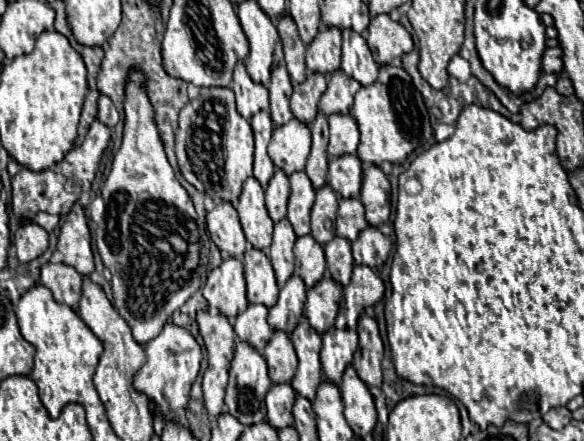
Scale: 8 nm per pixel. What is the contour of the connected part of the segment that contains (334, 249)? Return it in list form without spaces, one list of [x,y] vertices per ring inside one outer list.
[[[335,236],[325,248],[325,258],[327,258],[327,272],[329,276],[341,284],[347,286],[351,272],[353,272],[353,258],[351,258],[351,242],[347,242],[341,236]]]

